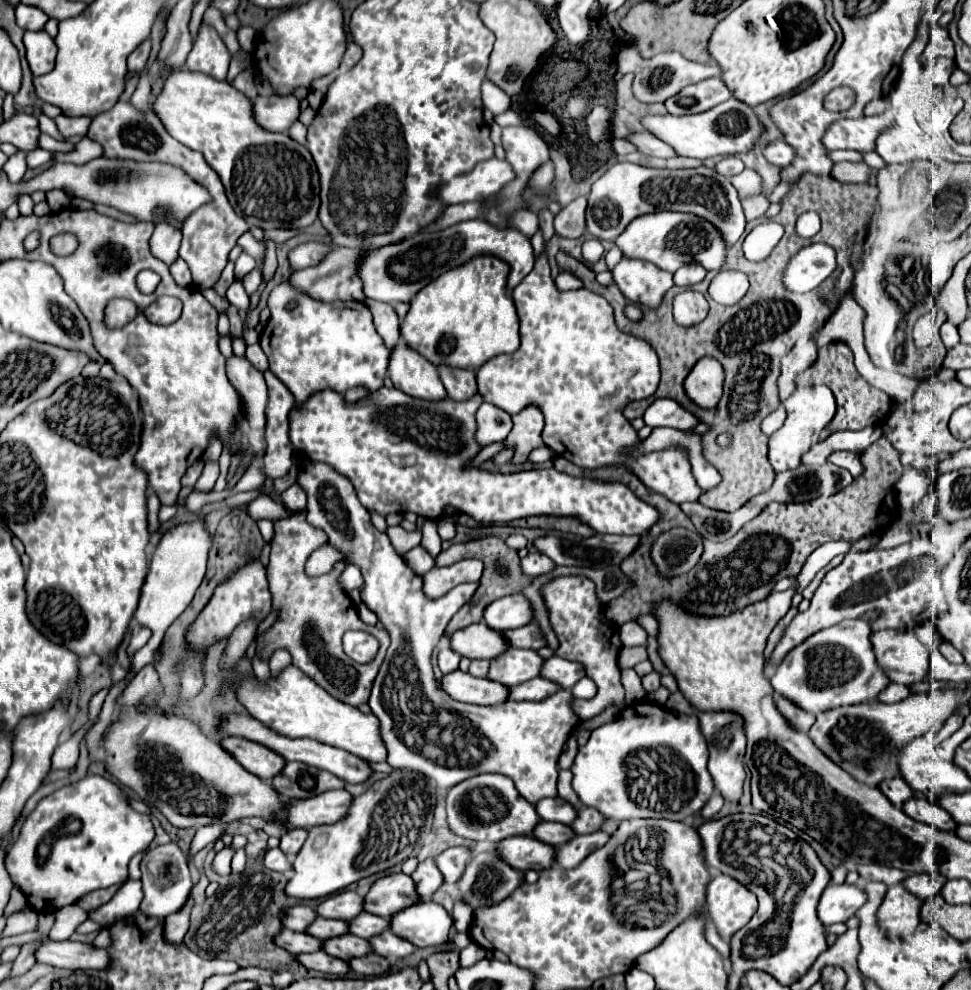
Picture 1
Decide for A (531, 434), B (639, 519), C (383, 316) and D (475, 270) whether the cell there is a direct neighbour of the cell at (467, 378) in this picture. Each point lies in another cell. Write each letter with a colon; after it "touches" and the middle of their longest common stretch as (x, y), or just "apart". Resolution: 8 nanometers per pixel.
A: apart
B: touches (463, 400)
C: apart
D: touches (455, 366)

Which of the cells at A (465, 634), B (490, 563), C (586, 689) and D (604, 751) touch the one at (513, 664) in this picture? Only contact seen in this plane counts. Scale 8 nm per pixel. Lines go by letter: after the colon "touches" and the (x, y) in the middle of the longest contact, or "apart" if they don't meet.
A: touches (501, 655)
B: apart
C: apart
D: apart

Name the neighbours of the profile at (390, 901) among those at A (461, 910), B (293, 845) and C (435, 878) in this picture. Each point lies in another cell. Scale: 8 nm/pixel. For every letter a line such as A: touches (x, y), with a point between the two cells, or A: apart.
A: apart
B: apart
C: touches (416, 888)

